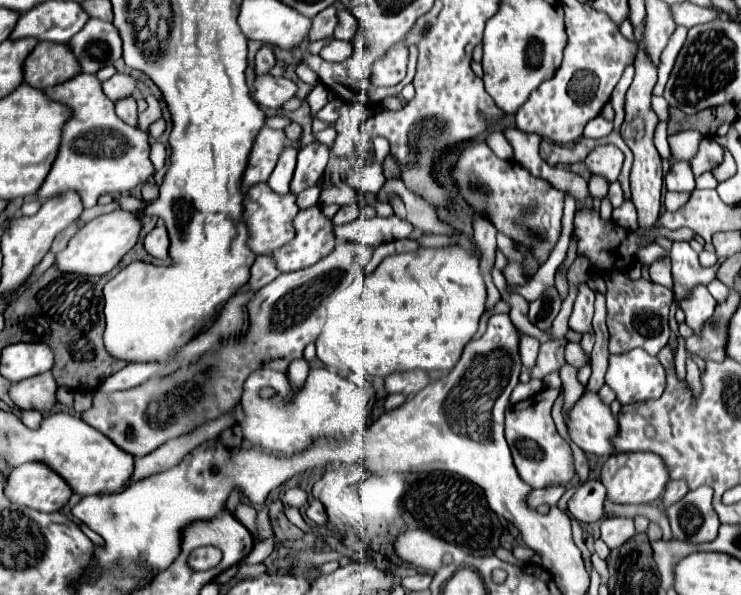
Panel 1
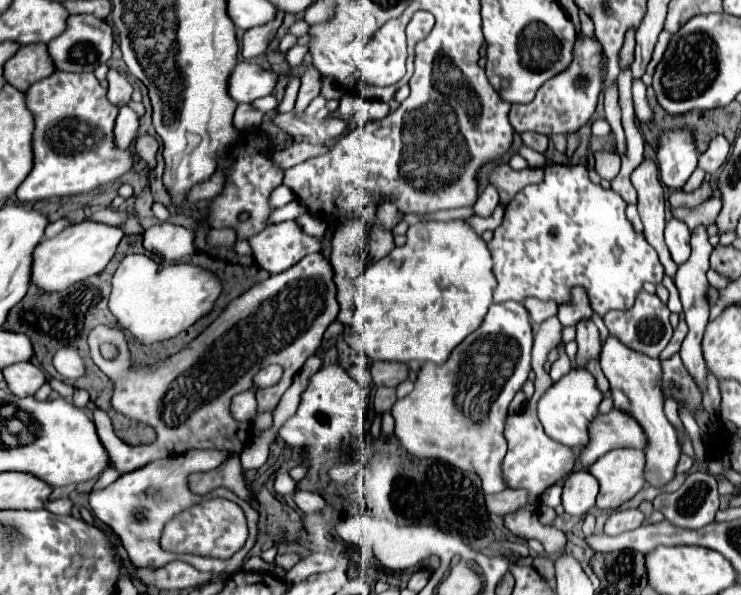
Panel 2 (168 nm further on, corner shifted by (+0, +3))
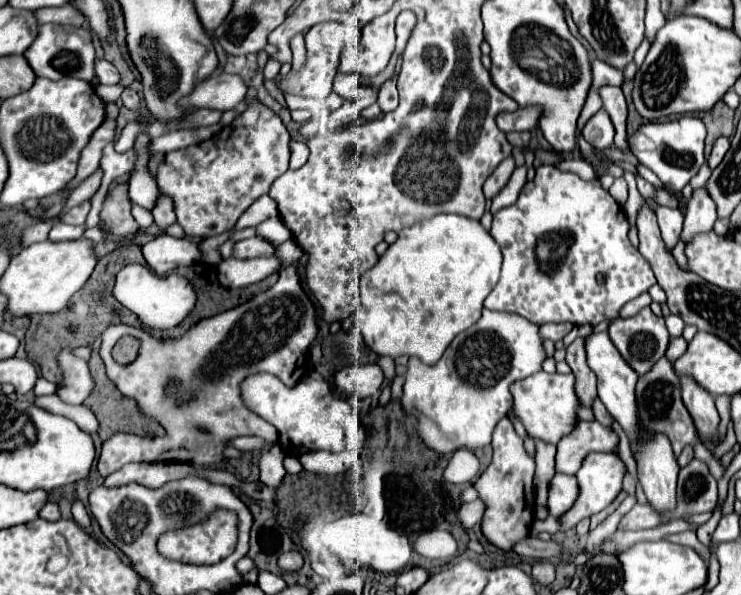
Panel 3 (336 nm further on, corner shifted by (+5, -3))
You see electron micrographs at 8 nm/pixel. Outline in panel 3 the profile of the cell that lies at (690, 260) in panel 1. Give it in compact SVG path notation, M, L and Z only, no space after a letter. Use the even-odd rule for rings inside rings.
M657 206L655 208L655 216L657 216L657 224L661 228L661 236L667 244L669 250L673 250L673 246L677 244L681 230L683 230L683 216L681 212L675 208L667 208L667 206Z

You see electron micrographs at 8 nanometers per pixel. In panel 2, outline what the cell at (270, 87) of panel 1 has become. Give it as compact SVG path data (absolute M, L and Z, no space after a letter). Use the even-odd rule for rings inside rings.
M240 62L230 76L228 94L236 102L254 102L272 94L278 80L280 74L274 74L272 70L264 70L254 62Z

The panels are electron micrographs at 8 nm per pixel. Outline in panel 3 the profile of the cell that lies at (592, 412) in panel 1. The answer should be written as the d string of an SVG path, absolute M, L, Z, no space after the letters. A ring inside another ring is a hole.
M537 372L525 380L517 380L513 384L511 394L513 394L513 408L511 412L519 418L519 422L525 426L525 430L543 442L557 444L561 436L569 434L575 424L577 424L577 414L575 410L579 408L579 400L575 396L575 376L573 374L547 374L547 372Z

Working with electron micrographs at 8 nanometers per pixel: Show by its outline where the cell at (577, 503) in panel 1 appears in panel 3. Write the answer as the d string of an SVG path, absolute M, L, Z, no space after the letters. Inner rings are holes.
M555 474L549 482L549 514L551 516L561 516L567 512L573 502L577 500L577 480L575 476L565 476L565 474Z

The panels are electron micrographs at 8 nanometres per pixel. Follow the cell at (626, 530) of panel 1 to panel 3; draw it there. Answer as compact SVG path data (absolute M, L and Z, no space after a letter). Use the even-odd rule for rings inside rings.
M635 504L623 518L619 528L623 530L645 530L645 528L657 528L661 526L661 516L651 508L651 504Z

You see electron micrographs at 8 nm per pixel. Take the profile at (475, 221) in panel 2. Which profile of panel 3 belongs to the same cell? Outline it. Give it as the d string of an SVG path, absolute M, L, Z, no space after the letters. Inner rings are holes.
M519 166L513 170L509 182L501 188L501 192L493 198L493 204L491 204L491 212L497 212L501 210L503 206L509 206L517 200L523 184L525 184L525 174L527 174L527 168L525 166Z

